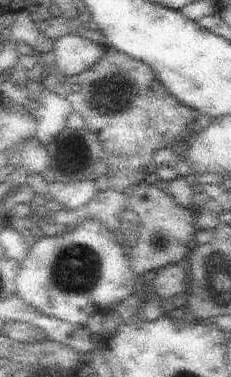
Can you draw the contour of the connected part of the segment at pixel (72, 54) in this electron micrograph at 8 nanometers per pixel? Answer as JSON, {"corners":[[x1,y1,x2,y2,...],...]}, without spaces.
{"corners":[[76,32,56,40,53,51,56,56,54,71,74,77,95,66,108,51,108,46]]}

